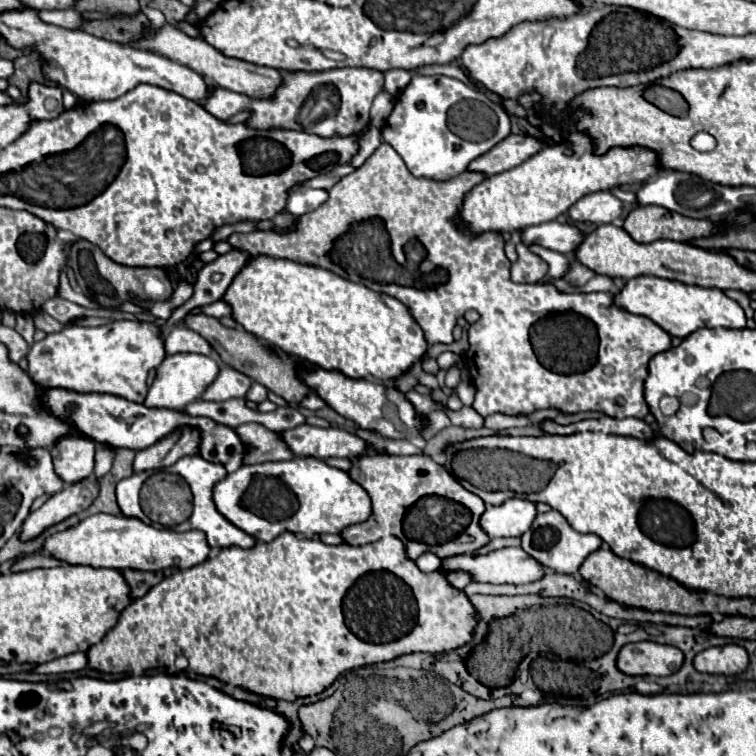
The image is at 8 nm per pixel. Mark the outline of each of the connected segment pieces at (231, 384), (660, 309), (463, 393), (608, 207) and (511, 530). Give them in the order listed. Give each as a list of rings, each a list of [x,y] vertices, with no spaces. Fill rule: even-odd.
[[[224,367],[216,377],[216,383],[208,387],[202,395],[204,401],[226,401],[232,397],[244,397],[250,387],[250,379],[240,375],[240,371],[232,371],[232,367]]]
[[[660,277],[628,279],[624,289],[616,295],[616,303],[634,315],[650,317],[656,325],[660,325],[664,331],[668,331],[672,337],[678,337],[678,339],[686,339],[690,333],[704,327],[708,329],[714,329],[714,327],[744,329],[746,327],[744,309],[734,299],[726,297],[720,289],[686,285],[680,281],[670,281]]]
[[[458,383],[456,393],[458,393],[458,397],[460,397],[460,401],[462,401],[464,405],[472,405],[476,391],[474,391],[474,387],[472,387],[470,383]]]
[[[596,191],[584,195],[580,201],[572,205],[568,211],[568,217],[578,223],[616,223],[622,213],[622,203],[618,197],[614,197],[610,191]]]
[[[506,499],[502,505],[486,507],[480,527],[490,537],[520,537],[536,517],[534,503],[526,499]]]

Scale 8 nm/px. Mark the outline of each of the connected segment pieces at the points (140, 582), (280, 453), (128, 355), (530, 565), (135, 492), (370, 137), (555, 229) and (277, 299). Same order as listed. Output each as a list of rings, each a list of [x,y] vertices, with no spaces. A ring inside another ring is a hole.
[[[122,569],[120,571],[130,587],[130,599],[138,599],[146,595],[158,581],[160,577],[152,571],[136,571],[136,569]]]
[[[260,423],[240,425],[240,439],[250,447],[244,457],[244,463],[264,463],[264,461],[282,461],[292,459],[294,453],[280,437],[280,433],[266,429]]]
[[[112,321],[100,327],[70,325],[34,343],[28,353],[28,375],[44,389],[68,389],[76,393],[108,393],[126,401],[144,403],[148,371],[164,361],[160,327],[144,321]]]
[[[506,547],[488,555],[456,555],[442,561],[444,571],[468,571],[474,581],[484,583],[530,583],[544,573],[540,563],[520,547]]]
[[[151,471],[134,473],[116,485],[116,499],[118,499],[118,507],[120,507],[122,515],[136,517],[148,525],[152,525],[152,521],[142,513],[139,495],[143,483],[150,474]]]
[[[368,126],[362,133],[360,140],[360,149],[352,158],[352,166],[357,169],[363,165],[368,157],[380,146],[381,132],[374,126]]]
[[[548,221],[534,227],[526,227],[522,231],[522,243],[524,245],[540,245],[552,251],[560,251],[564,255],[572,255],[574,249],[580,245],[580,239],[584,235],[570,223],[558,223]]]
[[[250,259],[234,277],[224,301],[232,305],[234,319],[246,331],[272,347],[322,369],[342,371],[354,379],[398,379],[414,363],[422,361],[428,349],[422,327],[398,299],[342,279],[322,267],[300,265],[288,259]]]

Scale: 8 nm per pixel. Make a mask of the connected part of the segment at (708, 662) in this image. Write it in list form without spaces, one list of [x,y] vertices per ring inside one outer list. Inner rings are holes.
[[[740,645],[710,647],[696,655],[694,667],[710,675],[738,675],[748,667],[748,653]]]

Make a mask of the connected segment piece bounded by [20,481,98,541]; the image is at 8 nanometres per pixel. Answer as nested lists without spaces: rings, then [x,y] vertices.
[[[86,481],[76,483],[72,487],[64,487],[60,493],[52,495],[40,509],[28,515],[28,519],[22,523],[20,529],[20,541],[36,539],[48,527],[68,519],[74,513],[88,509],[96,499],[96,495],[98,495],[98,485],[92,481],[88,481],[88,487]]]

